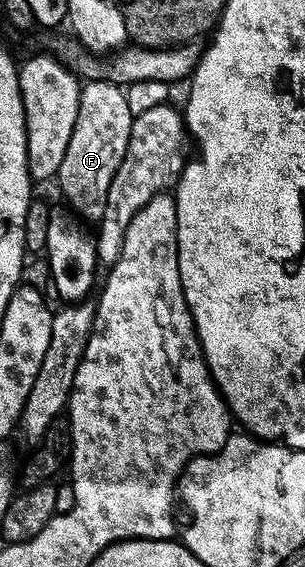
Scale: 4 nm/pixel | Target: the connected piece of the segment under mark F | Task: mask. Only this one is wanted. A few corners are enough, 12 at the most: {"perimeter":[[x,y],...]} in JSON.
{"perimeter":[[80,88],[61,159],[62,200],[84,222],[105,215],[129,147],[127,94]]}

